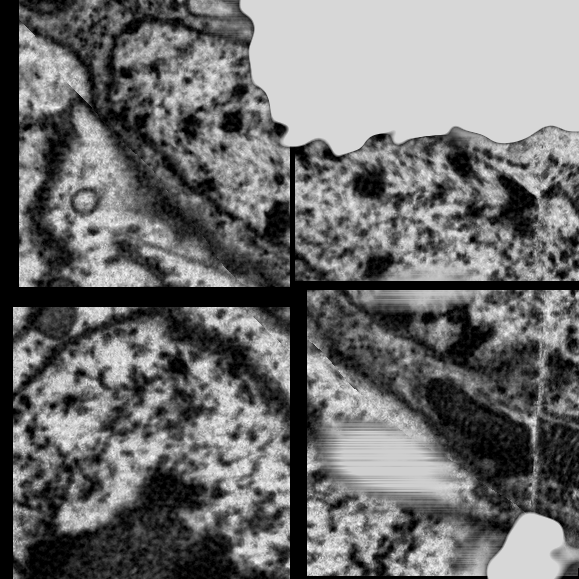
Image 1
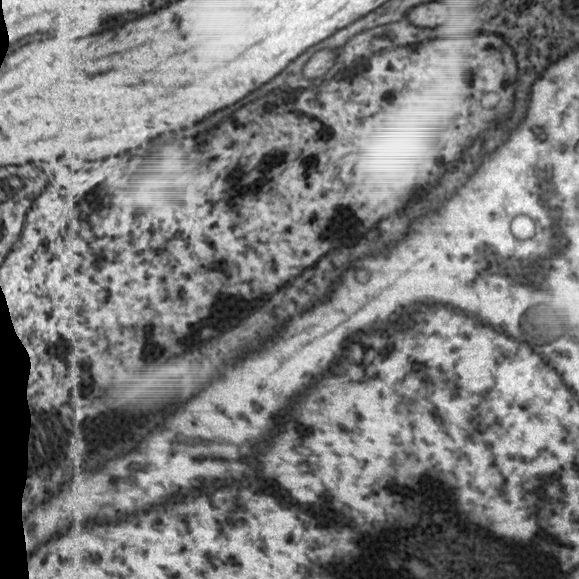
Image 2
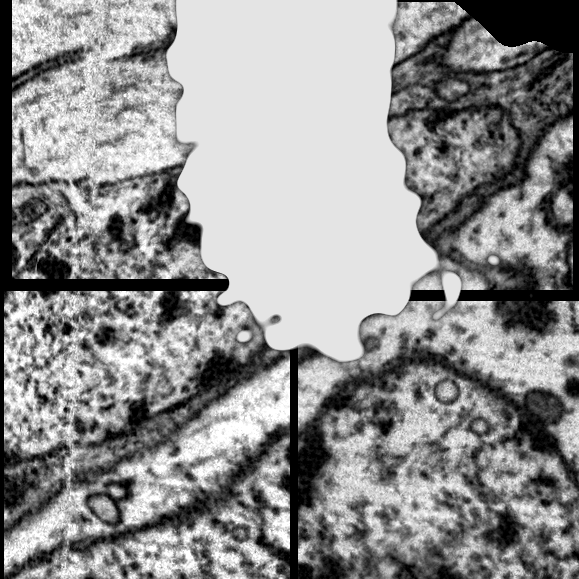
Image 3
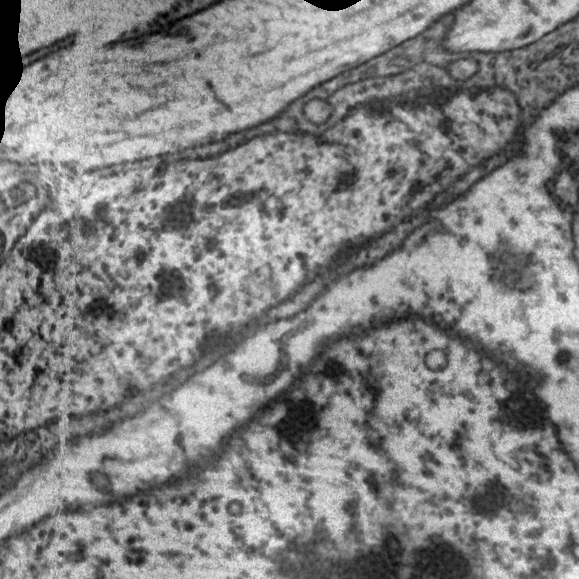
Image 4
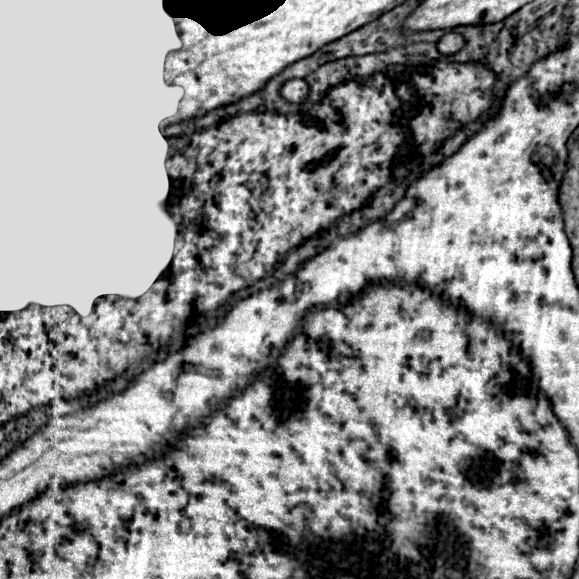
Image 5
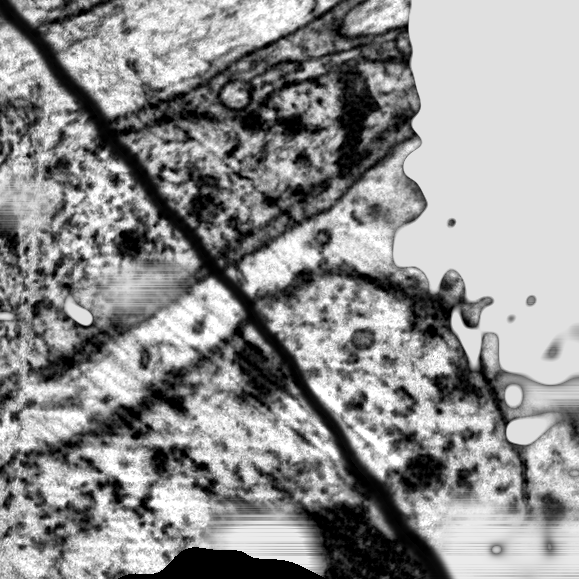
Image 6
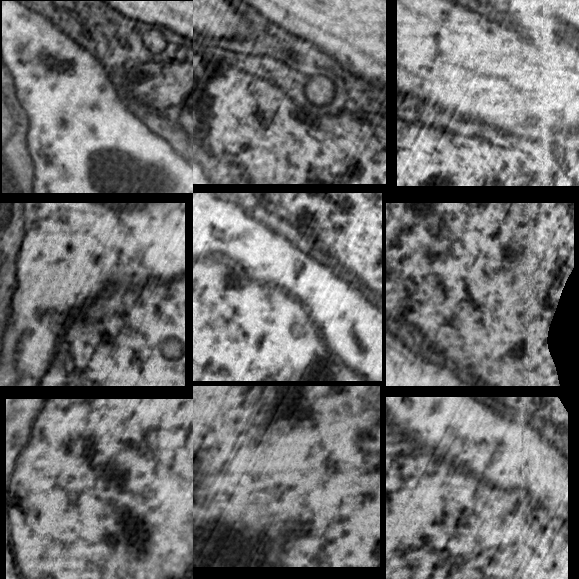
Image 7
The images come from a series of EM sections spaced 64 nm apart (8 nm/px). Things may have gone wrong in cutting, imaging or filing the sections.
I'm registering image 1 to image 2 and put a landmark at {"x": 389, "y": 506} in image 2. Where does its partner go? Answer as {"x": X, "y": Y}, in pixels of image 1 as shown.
{"x": 199, "y": 507}

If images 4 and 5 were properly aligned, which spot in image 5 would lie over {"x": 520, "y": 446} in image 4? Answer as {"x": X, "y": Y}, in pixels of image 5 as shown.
{"x": 512, "y": 418}

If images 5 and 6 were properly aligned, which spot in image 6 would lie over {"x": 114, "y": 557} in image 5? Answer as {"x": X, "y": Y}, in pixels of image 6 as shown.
{"x": 78, "y": 534}

